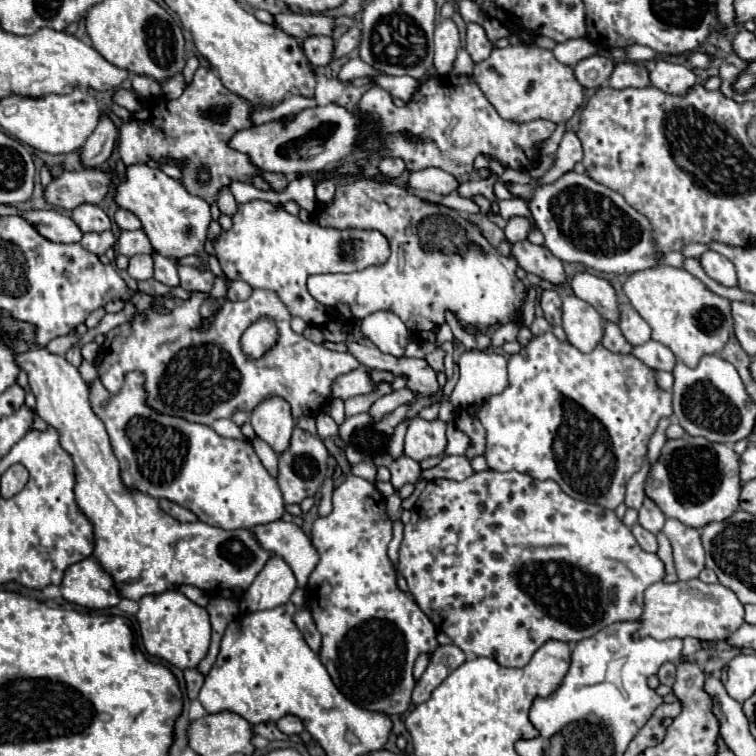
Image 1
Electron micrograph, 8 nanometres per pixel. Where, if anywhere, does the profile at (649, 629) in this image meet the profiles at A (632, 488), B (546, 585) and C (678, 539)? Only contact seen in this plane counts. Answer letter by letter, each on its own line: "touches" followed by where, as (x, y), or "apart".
A: apart
B: touches (643, 598)
C: touches (687, 580)

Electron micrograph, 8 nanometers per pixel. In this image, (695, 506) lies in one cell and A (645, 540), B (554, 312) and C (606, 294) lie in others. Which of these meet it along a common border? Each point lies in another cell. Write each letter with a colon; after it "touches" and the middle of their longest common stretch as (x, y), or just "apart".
A: apart
B: apart
C: apart

